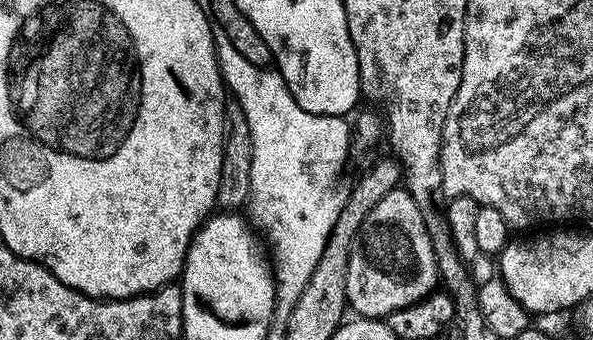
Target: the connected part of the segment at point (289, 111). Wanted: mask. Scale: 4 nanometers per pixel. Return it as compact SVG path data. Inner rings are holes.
M220 29L214 31L214 46L218 49L218 67L223 83L233 101L244 108L244 116L248 116L248 128L252 136L252 188L248 218L253 229L264 239L272 259L277 313L289 316L296 300L300 300L312 272L316 272L316 264L320 264L320 256L324 256L324 248L332 236L336 220L346 206L347 191L334 190L334 185L337 184L338 177L346 166L346 157L350 154L352 126L341 114L320 116L304 112L304 108L300 108L300 104L296 104L296 100L290 95L290 90L277 69L252 64L252 60L247 60L236 49L236 44L232 44L232 40L228 40L228 35Z

